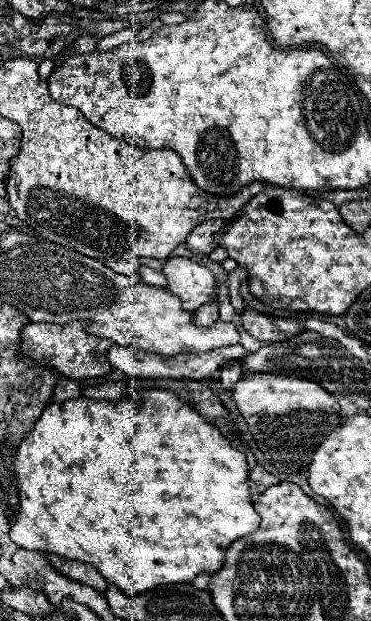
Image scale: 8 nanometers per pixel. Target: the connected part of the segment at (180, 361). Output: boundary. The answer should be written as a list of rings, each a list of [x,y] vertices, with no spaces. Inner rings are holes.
[[[114,344],[108,350],[108,362],[114,368],[120,368],[128,377],[160,377],[172,378],[179,380],[208,380],[212,376],[216,376],[216,372],[228,362],[228,360],[242,360],[248,352],[236,344],[236,346],[224,346],[212,352],[204,352],[204,354],[178,354],[178,356],[160,356],[154,352],[144,352],[133,346],[118,346]]]

